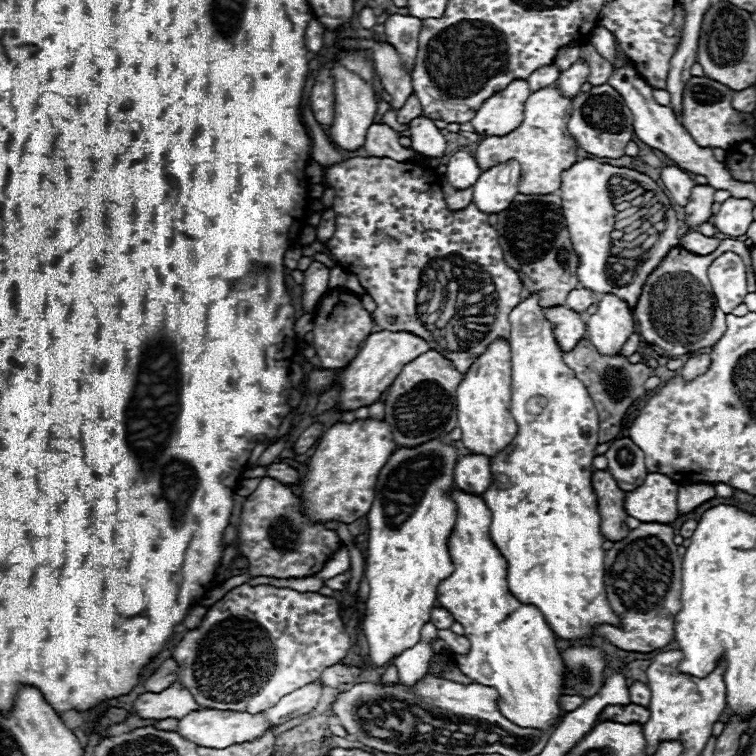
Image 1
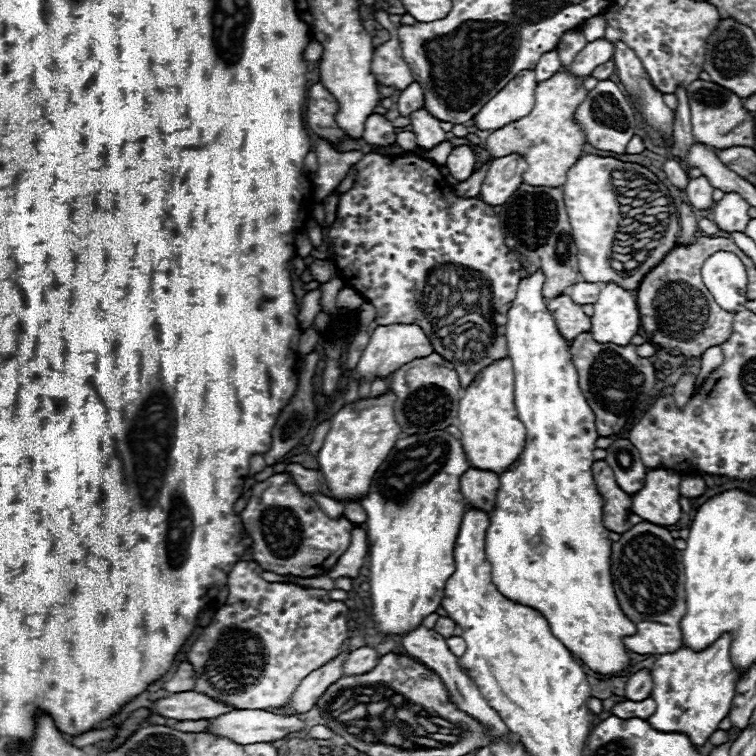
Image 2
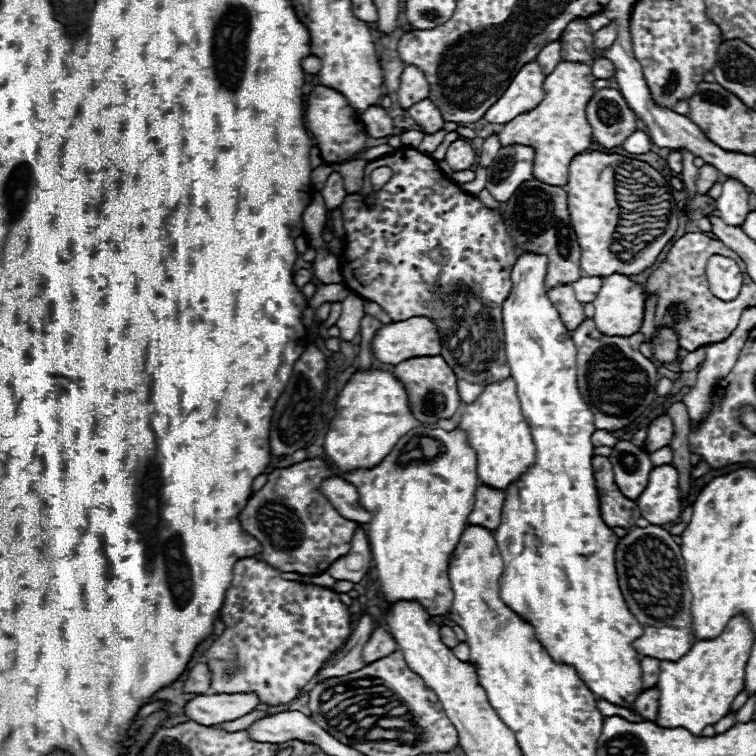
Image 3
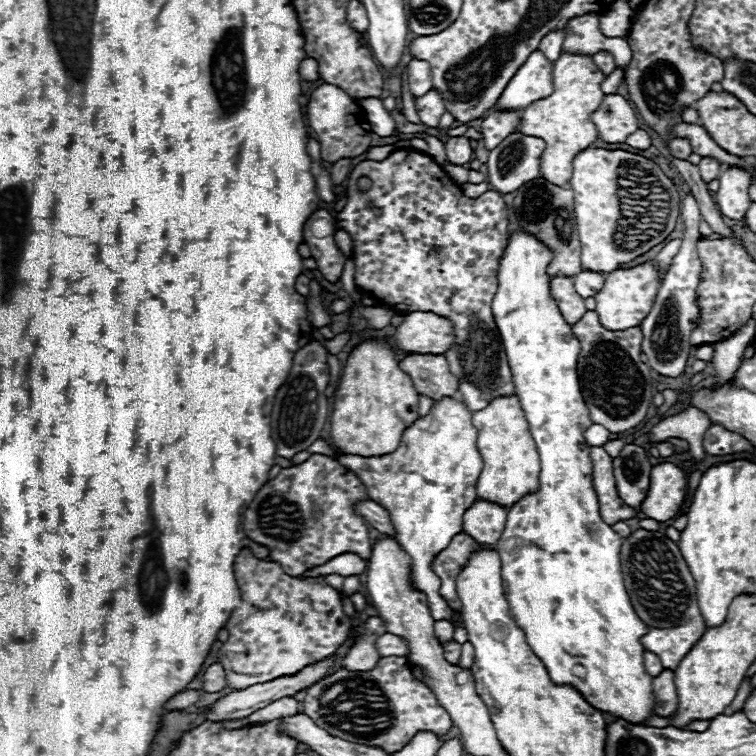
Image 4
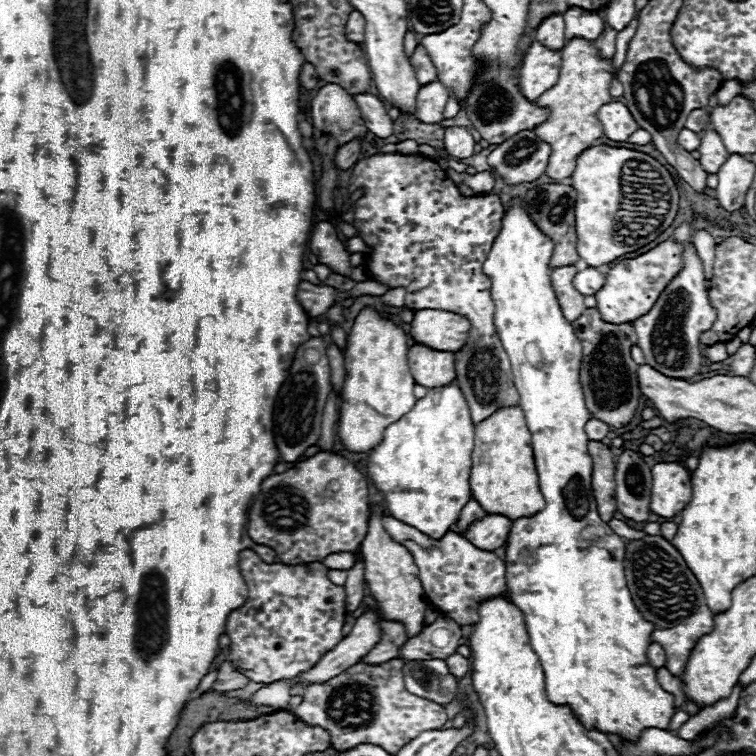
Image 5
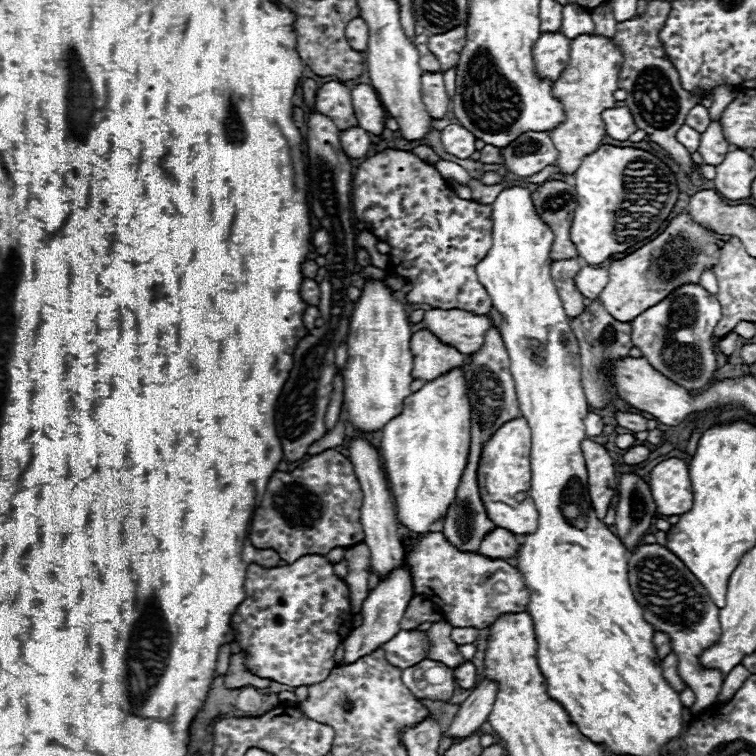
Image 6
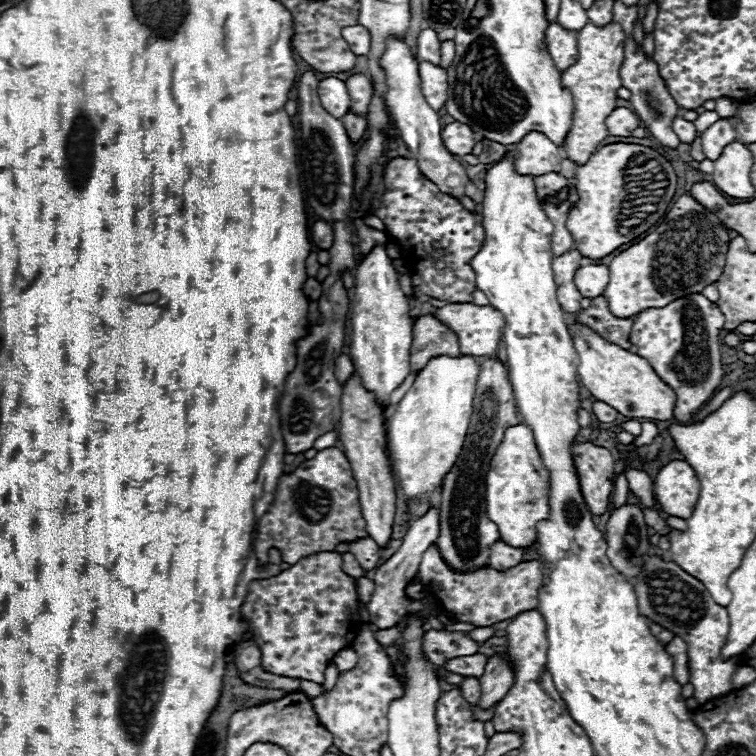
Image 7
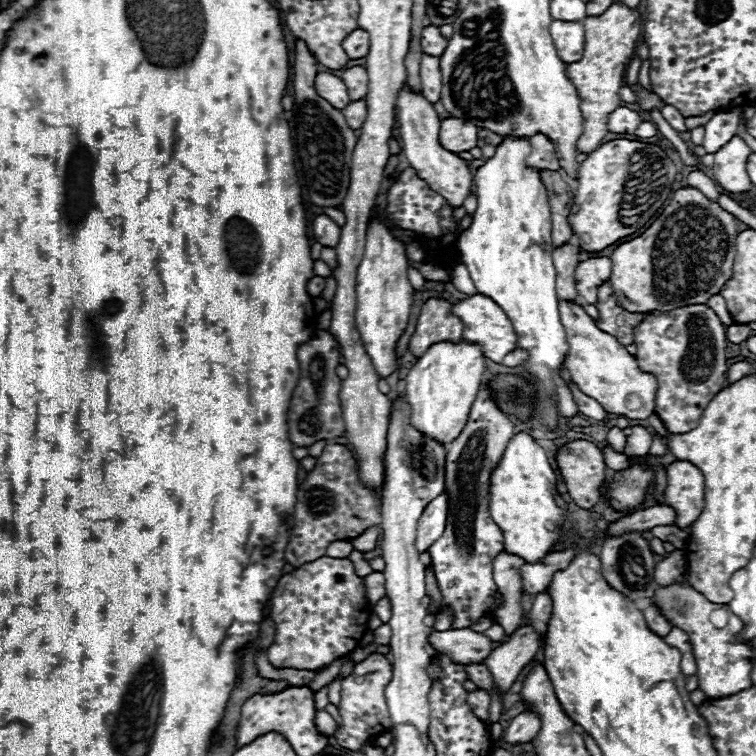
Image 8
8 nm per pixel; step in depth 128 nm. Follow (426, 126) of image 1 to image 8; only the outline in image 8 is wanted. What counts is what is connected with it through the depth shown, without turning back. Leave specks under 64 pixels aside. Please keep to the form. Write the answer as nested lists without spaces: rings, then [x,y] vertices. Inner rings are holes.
[[[422,54],[420,62],[420,80],[424,88],[424,98],[428,102],[438,102],[440,100],[440,90],[442,90],[442,74],[440,74],[440,62],[436,56],[426,56]]]

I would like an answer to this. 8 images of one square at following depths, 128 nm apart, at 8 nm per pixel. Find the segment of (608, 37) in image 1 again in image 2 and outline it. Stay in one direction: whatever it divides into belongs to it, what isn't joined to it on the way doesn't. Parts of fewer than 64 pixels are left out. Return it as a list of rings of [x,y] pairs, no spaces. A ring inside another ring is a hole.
[[[602,14],[592,16],[590,20],[586,20],[586,24],[584,24],[580,30],[582,30],[582,34],[586,36],[588,42],[598,40],[598,38],[604,36],[604,30],[606,30],[606,18],[604,18]]]

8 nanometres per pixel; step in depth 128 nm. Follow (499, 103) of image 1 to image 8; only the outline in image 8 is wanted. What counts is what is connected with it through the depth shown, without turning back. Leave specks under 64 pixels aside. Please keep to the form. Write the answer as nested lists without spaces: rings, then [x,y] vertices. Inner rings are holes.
[[[552,20],[550,36],[556,44],[558,56],[566,64],[572,64],[582,58],[582,54],[584,54],[584,24],[580,20],[578,22]]]

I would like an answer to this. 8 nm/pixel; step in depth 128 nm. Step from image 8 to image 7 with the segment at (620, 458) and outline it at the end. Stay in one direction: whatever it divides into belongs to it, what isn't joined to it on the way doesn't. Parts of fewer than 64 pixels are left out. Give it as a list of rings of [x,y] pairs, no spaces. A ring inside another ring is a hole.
[[[618,474],[616,476],[616,482],[614,482],[614,506],[622,506],[622,502],[626,500],[628,496],[628,482],[624,478],[624,474]]]

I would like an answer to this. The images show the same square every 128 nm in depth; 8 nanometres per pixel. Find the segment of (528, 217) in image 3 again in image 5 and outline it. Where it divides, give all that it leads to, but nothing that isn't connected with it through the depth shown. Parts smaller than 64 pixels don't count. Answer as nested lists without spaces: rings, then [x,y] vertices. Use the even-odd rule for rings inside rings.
[[[542,184],[534,190],[528,190],[524,196],[524,208],[534,220],[534,224],[554,242],[554,254],[550,258],[550,266],[558,268],[562,264],[576,264],[580,260],[576,252],[576,228],[574,228],[574,202],[576,192],[566,184]]]

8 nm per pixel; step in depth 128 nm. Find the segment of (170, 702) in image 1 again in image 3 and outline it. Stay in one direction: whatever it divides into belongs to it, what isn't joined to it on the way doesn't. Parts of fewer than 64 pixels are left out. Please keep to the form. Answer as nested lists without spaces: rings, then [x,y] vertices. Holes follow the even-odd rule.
[[[256,692],[248,694],[212,694],[212,696],[198,696],[184,706],[184,714],[202,724],[202,726],[216,726],[222,722],[232,722],[248,712],[252,712],[260,704]]]

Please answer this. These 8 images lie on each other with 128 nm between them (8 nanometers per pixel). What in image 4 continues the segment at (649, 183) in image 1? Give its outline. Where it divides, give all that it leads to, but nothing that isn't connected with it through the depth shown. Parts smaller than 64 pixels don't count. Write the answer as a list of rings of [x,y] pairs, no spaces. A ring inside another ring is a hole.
[[[586,148],[582,152],[578,152],[578,156],[572,162],[572,177],[570,178],[570,188],[574,190],[574,216],[576,216],[576,226],[578,226],[578,236],[580,236],[580,244],[582,244],[582,266],[586,270],[592,272],[612,272],[618,268],[618,264],[622,262],[630,262],[632,258],[648,252],[652,246],[656,246],[658,242],[662,242],[676,224],[678,218],[678,210],[670,210],[664,230],[658,232],[658,236],[650,238],[648,242],[644,242],[642,246],[634,248],[634,250],[622,250],[622,248],[614,248],[614,232],[618,226],[618,220],[622,218],[620,214],[620,196],[618,196],[618,168],[622,164],[640,164],[644,168],[654,170],[654,176],[658,178],[660,186],[674,186],[666,174],[658,168],[658,164],[654,164],[652,160],[626,152],[626,150],[604,150],[604,148]]]

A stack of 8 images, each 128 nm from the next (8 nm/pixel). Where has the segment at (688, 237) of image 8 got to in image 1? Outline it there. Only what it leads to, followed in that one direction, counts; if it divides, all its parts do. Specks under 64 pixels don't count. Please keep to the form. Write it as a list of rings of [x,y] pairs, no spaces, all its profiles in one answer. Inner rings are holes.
[[[604,294],[596,314],[588,320],[588,340],[600,354],[618,354],[628,336],[636,330],[632,308],[614,294]]]

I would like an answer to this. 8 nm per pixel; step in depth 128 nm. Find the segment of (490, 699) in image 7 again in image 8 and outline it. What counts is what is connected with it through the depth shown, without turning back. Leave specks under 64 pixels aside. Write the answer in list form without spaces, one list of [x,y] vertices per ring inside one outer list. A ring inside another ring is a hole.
[[[522,626],[516,630],[510,640],[502,646],[498,646],[486,660],[486,666],[490,668],[494,682],[502,692],[506,692],[522,672],[526,664],[532,662],[534,654],[540,648],[540,636],[532,626]]]

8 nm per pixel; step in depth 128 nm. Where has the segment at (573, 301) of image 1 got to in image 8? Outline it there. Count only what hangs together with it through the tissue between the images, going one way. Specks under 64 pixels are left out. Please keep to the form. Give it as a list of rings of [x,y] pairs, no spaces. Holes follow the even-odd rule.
[[[608,256],[588,258],[588,260],[580,262],[576,268],[576,274],[574,274],[578,296],[582,300],[586,300],[588,304],[596,304],[598,286],[610,278],[610,270],[612,270],[612,260]]]

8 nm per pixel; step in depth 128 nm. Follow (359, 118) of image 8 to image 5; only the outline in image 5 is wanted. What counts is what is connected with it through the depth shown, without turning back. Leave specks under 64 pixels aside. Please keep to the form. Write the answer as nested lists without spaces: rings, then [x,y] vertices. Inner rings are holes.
[[[352,140],[350,144],[344,144],[338,148],[336,152],[336,166],[340,170],[348,170],[352,168],[358,160],[360,160],[360,152],[362,152],[362,140]]]

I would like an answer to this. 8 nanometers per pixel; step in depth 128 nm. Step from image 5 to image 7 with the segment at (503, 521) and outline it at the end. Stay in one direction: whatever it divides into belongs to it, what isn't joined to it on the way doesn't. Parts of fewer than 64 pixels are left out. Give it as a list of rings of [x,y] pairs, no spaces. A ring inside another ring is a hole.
[[[502,540],[492,546],[490,566],[498,568],[500,572],[506,572],[506,568],[518,566],[522,560],[524,560],[524,550],[520,550],[520,548],[512,548],[512,546],[504,544]]]

